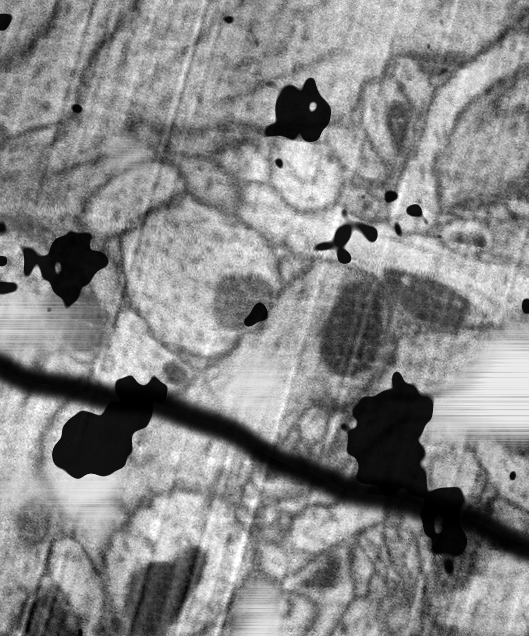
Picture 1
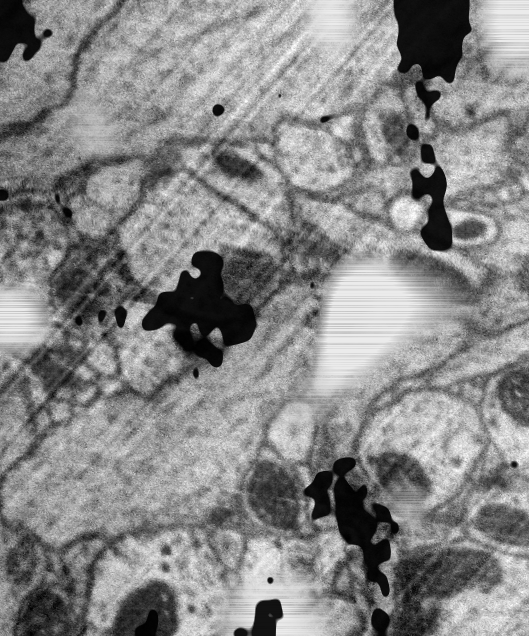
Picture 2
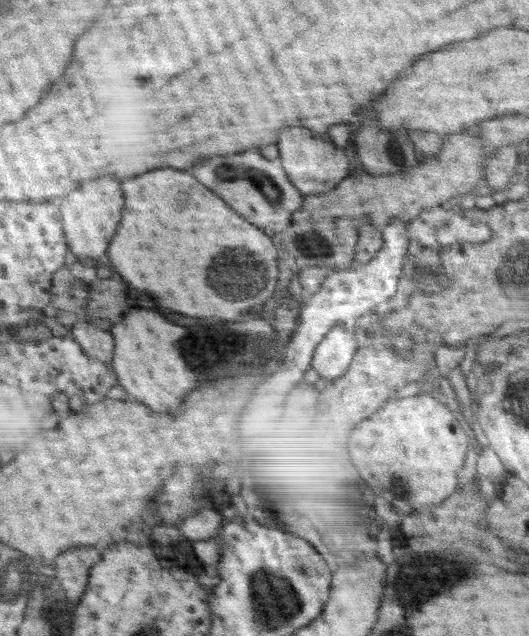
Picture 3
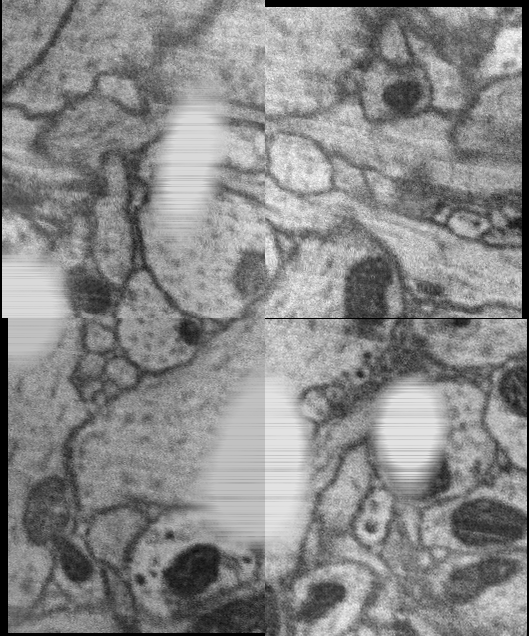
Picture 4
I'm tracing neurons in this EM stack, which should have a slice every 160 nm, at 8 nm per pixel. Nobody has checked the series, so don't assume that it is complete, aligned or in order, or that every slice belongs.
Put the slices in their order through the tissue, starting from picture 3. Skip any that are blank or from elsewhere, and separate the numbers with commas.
3, 2, 1, 4

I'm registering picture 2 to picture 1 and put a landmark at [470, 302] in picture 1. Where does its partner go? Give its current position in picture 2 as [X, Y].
[476, 282]

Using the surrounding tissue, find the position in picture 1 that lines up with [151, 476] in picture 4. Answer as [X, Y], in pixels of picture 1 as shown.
[151, 455]

